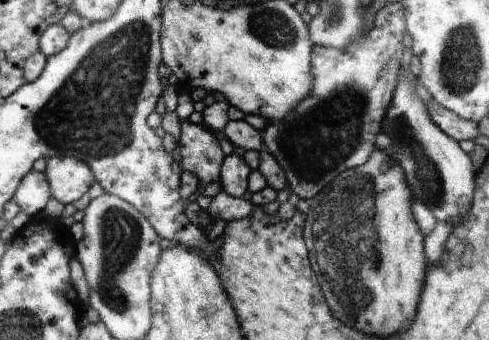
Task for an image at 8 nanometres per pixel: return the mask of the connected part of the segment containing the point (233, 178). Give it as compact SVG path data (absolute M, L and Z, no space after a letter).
M232 153L225 157L221 168L221 190L229 197L243 198L248 190L251 169L242 155Z

